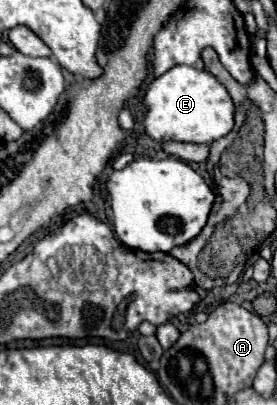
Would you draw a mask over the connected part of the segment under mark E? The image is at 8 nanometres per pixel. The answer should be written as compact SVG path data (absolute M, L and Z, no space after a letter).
M174 66L162 76L156 76L152 82L148 82L142 104L146 108L144 114L144 130L154 142L196 142L196 144L212 144L214 140L226 136L234 126L234 104L226 88L208 72L208 70L196 70L192 66Z

